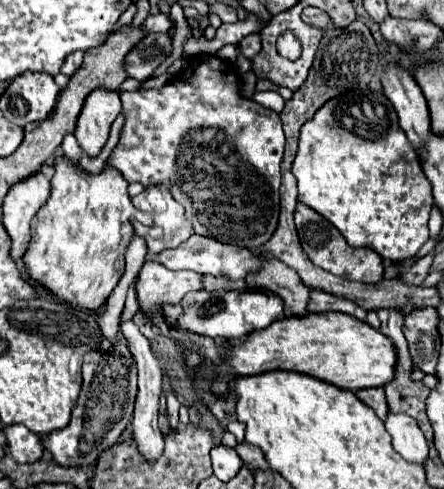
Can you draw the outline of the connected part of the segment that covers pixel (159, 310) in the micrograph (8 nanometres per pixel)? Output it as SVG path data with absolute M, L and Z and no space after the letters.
M147 260L143 264L135 284L139 310L151 324L159 328L167 326L163 306L181 302L183 296L193 290L201 290L201 274L175 272L157 260Z

